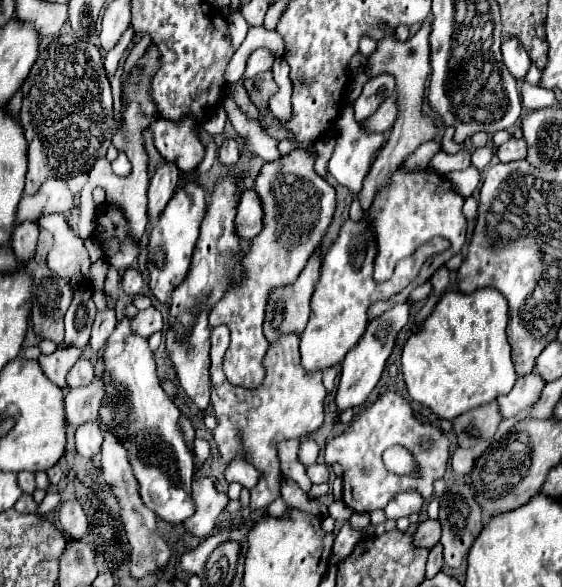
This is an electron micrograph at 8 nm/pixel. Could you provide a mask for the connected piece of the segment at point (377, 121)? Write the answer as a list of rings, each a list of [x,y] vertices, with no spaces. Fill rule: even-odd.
[[[387,100],[385,104],[379,106],[379,110],[371,118],[367,118],[367,122],[363,122],[363,126],[371,126],[371,130],[385,132],[387,128],[393,126],[395,116],[397,116],[397,104],[395,100]]]

